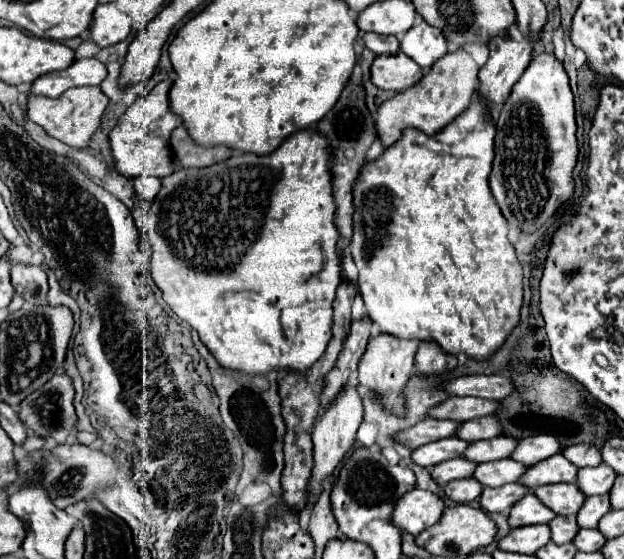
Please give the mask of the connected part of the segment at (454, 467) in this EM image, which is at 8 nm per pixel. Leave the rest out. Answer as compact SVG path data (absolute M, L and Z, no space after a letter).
M460 456L460 458L454 458L454 460L446 460L442 464L436 464L430 474L440 486L444 486L446 482L452 482L452 480L458 480L458 478L470 478L474 474L476 466L478 466L476 462Z

